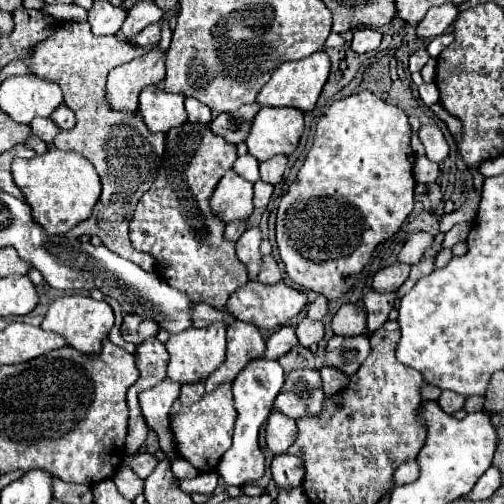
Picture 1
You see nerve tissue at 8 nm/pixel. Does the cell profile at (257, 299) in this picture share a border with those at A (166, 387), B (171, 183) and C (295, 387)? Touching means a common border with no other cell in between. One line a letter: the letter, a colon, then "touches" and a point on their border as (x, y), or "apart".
A: apart
B: touches (233, 292)
C: apart

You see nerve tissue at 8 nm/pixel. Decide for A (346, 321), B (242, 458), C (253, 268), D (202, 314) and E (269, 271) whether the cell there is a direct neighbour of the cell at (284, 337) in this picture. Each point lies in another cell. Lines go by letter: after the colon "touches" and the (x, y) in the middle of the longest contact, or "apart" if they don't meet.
A: apart
B: touches (269, 359)
C: apart
D: apart
E: apart

